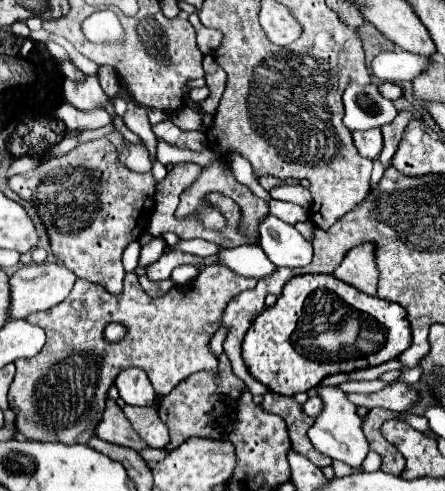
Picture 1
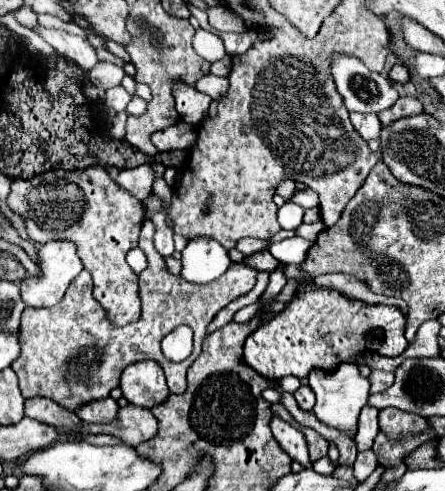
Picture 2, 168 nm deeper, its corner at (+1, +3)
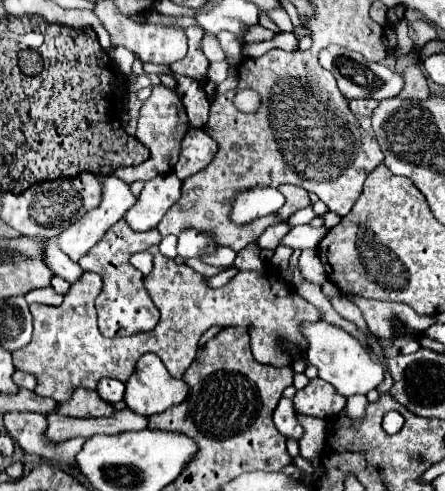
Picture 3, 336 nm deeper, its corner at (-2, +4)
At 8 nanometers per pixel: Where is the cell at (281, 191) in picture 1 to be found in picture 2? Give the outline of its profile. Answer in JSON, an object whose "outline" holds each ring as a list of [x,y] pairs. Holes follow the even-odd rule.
{"outline":[[[303,189],[303,191],[295,191],[293,197],[291,197],[293,203],[301,205],[303,209],[311,209],[311,207],[317,207],[319,205],[319,195],[313,191],[313,189]]]}

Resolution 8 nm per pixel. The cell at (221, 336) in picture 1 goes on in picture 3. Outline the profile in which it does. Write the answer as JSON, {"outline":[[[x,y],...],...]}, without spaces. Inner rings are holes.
{"outline":[[[302,250],[298,264],[300,264],[300,272],[304,274],[306,280],[310,280],[314,284],[324,284],[328,280],[316,250]]]}

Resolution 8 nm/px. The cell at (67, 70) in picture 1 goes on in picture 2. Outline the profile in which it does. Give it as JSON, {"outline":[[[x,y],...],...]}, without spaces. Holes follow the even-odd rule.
{"outline":[[[25,4],[23,7],[15,11],[14,13],[15,19],[23,25],[23,27],[27,27],[27,29],[31,29],[31,31],[35,31],[35,28],[38,25],[38,19],[35,12],[32,10],[31,5]]]}

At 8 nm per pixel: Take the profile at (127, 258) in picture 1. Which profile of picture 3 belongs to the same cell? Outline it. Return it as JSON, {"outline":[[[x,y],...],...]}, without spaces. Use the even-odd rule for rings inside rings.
{"outline":[[[136,252],[132,254],[130,262],[134,264],[134,268],[138,268],[142,274],[148,274],[152,270],[152,254],[150,252]]]}

